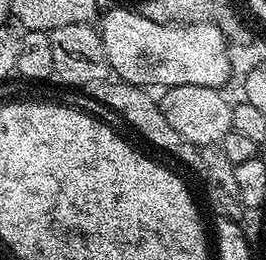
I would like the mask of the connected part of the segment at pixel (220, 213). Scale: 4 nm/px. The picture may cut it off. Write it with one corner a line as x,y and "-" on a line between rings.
106,80
97,83
92,87
91,94
94,94
99,101
105,106
110,106
117,114
125,117
125,122
129,126
133,126
137,122
137,126
158,146
161,150
170,150
175,157
181,162
186,162
191,169
197,173
197,178
201,181
201,186
205,189
205,198
209,201
212,212
218,218
235,218
240,219
243,214
243,207
239,200
239,187
235,180
235,166
231,164
231,160
227,160
227,156
223,156
220,148
212,146
197,146
194,143
182,141
179,132
175,132
175,128
166,125
164,116
160,112
153,114
141,114
137,118
137,94
138,87
132,86
130,82
120,80

